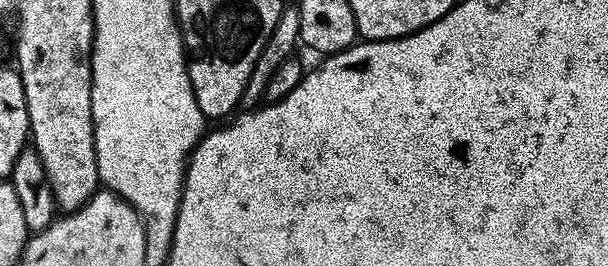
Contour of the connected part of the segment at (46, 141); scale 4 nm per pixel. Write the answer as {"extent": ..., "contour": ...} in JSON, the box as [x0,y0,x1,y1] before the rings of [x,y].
{"extent":[31,121,102,213],"contour":[[[76,121],[65,125],[31,124],[31,138],[51,183],[55,206],[64,213],[79,211],[102,187],[94,125],[84,127]]]}

